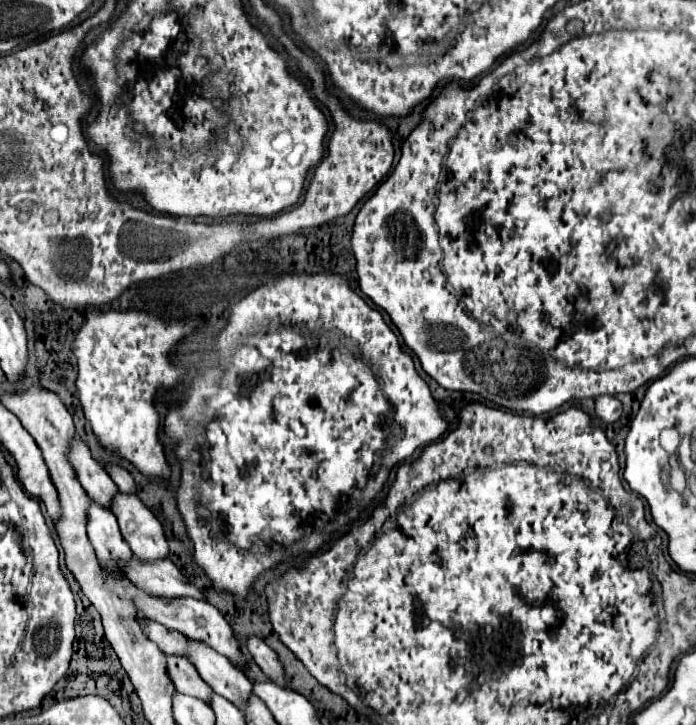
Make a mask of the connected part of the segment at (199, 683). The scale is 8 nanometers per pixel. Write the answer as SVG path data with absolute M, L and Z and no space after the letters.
M167 656L167 668L171 670L171 680L175 682L177 692L199 698L205 704L211 702L213 690L203 682L203 678L199 678L199 672L191 666L191 662L187 662L187 658Z

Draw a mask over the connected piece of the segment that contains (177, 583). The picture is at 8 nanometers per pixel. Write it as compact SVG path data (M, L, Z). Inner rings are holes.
M133 558L129 564L123 564L123 570L127 578L135 582L135 586L139 586L139 590L155 598L187 598L189 596L189 598L205 600L203 592L195 584L191 584L171 560L145 562L143 566L143 562L137 562L137 558Z

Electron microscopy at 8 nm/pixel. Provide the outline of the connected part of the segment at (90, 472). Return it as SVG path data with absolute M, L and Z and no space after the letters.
M79 436L73 438L69 458L81 486L91 496L91 500L109 510L113 504L113 498L119 494L119 488L115 486L111 476L105 472L105 468L93 460L87 444Z

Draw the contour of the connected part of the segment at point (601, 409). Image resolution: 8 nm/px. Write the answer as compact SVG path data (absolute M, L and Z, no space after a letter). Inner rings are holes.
M599 396L595 400L595 412L597 412L597 418L601 422L615 422L621 418L623 414L623 406L617 398L613 396Z

